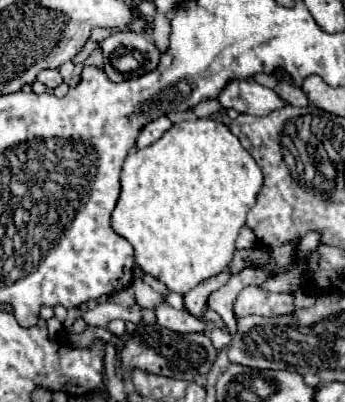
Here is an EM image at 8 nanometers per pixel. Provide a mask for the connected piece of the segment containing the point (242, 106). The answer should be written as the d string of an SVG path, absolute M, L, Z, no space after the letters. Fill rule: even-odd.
M231 81L217 99L225 109L233 107L239 113L251 115L267 115L275 109L283 109L285 105L289 105L273 89L267 89L255 81Z

